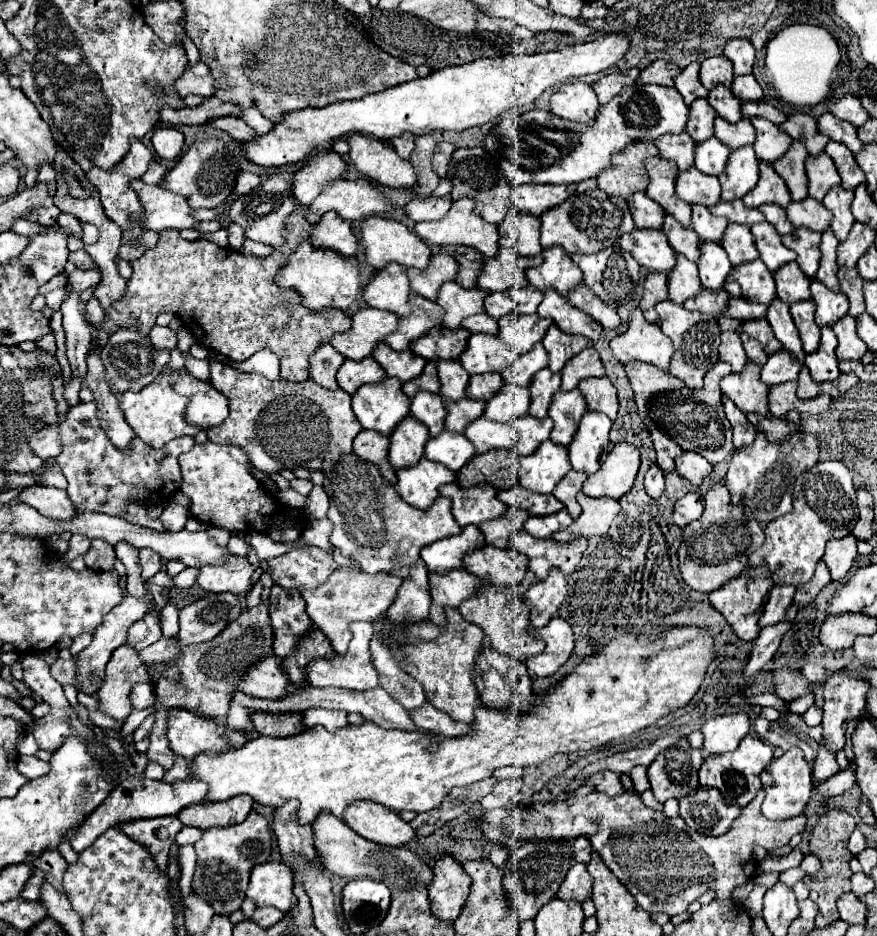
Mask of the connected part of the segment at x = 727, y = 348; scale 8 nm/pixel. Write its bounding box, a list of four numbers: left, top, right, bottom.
[720,332,748,372]

